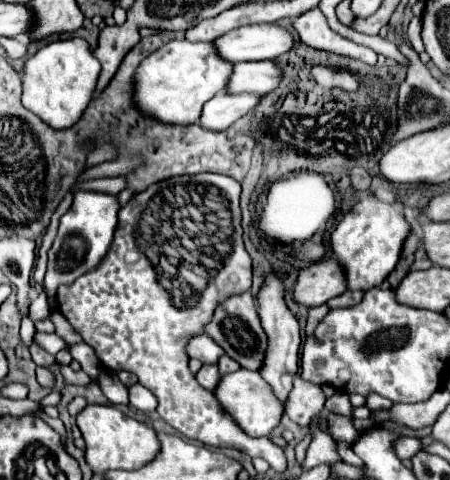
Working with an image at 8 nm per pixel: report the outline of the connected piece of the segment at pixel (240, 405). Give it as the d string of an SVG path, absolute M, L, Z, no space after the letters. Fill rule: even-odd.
M238 369L234 373L222 375L214 389L214 395L224 413L228 413L236 421L236 425L250 437L268 435L280 423L280 417L284 413L284 407L278 405L278 399L274 397L274 393L270 393L270 385L262 379L258 371Z

